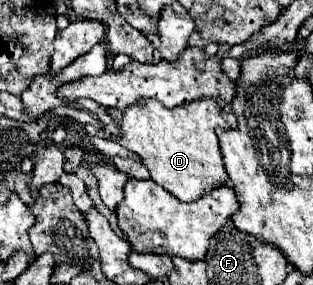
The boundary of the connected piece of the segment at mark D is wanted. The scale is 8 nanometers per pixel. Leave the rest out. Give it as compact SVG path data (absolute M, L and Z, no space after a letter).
M212 99L192 101L174 109L168 109L158 101L146 101L124 109L124 119L120 123L122 139L118 139L118 143L144 159L152 181L188 203L198 201L204 193L210 193L216 187L228 185L228 175L218 147L218 127L230 129L220 107Z

